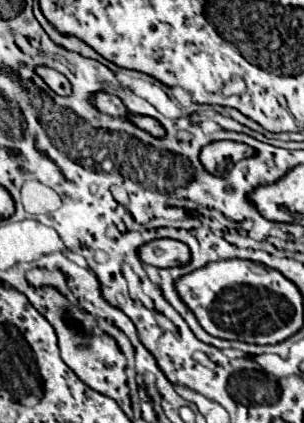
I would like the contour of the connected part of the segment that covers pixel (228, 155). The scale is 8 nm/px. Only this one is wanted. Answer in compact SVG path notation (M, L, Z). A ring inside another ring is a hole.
M215 141L201 149L199 161L205 167L205 171L209 171L217 177L225 177L229 173L229 169L233 169L233 163L237 163L245 157L251 157L253 153L255 153L255 149L251 149L245 143Z

